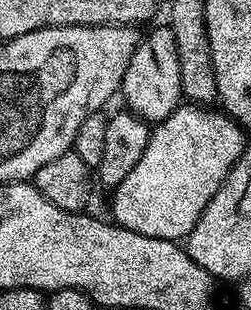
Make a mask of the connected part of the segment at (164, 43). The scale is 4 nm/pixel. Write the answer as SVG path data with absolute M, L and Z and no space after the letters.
M168 26L140 37L135 54L121 79L120 95L125 95L124 107L146 122L165 120L182 103L179 82L179 50L175 50L175 34Z

